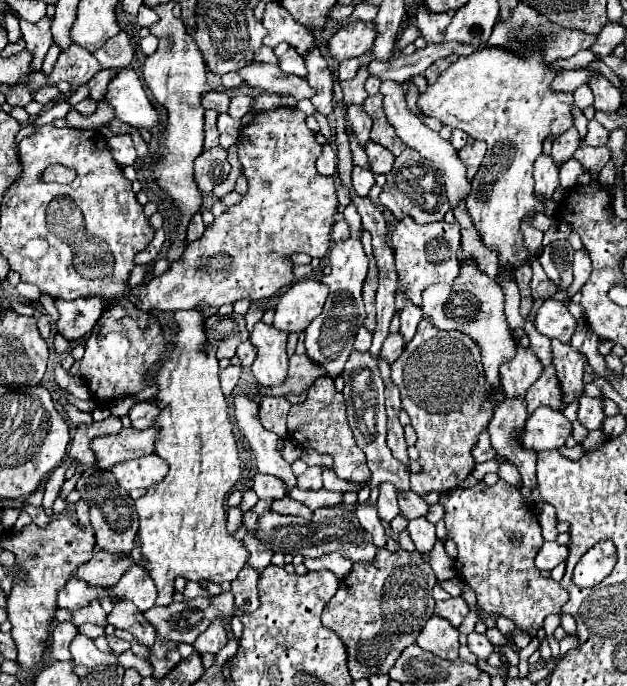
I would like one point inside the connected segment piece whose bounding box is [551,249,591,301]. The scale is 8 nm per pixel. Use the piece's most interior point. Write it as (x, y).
(581, 264)

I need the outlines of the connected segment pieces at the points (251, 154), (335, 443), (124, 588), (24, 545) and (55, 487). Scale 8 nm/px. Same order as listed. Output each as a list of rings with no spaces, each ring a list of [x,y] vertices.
[[[277,107],[269,113],[259,115],[247,127],[241,129],[237,139],[239,161],[242,174],[249,189],[241,201],[229,207],[223,215],[215,217],[211,225],[205,227],[201,239],[185,243],[181,259],[173,261],[171,267],[159,275],[151,277],[139,287],[131,289],[131,301],[145,311],[179,311],[179,309],[203,309],[221,307],[237,299],[259,301],[275,295],[281,287],[293,283],[293,265],[287,259],[293,253],[307,253],[311,257],[325,257],[331,247],[331,227],[337,213],[337,189],[335,177],[319,175],[315,161],[321,153],[321,145],[315,141],[313,131],[305,125],[305,113],[293,107]]]
[[[329,375],[317,377],[317,381],[307,391],[307,399],[299,405],[291,405],[287,415],[287,429],[289,429],[289,437],[301,449],[315,449],[317,453],[331,455],[333,469],[339,479],[359,483],[359,485],[369,481],[369,467],[365,461],[365,453],[361,453],[359,445],[353,439],[351,427],[345,417],[345,399],[343,393],[335,389],[333,377]]]
[[[134,564],[123,574],[118,583],[110,588],[110,592],[111,595],[117,595],[123,600],[131,600],[143,612],[154,606],[157,589],[146,570]]]
[[[53,517],[51,525],[37,527],[27,525],[21,533],[9,531],[3,539],[3,549],[15,553],[17,565],[27,571],[27,579],[15,579],[11,595],[7,599],[7,613],[13,625],[11,635],[17,645],[17,663],[21,669],[33,669],[41,663],[47,651],[49,627],[57,611],[57,593],[67,585],[79,565],[93,557],[95,533],[91,527],[79,527],[69,517]]]
[[[65,461],[61,467],[57,467],[57,469],[53,471],[53,475],[49,477],[49,481],[47,481],[47,485],[45,485],[43,507],[53,507],[53,501],[59,497],[59,489],[61,489],[61,483],[65,481],[67,465],[69,465],[69,461]]]

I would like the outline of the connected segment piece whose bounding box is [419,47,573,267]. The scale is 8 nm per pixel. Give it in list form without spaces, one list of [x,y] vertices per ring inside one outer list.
[[[483,47],[467,57],[459,57],[449,69],[441,73],[437,83],[429,85],[429,89],[419,97],[419,109],[425,115],[433,115],[441,123],[463,129],[469,137],[487,143],[491,163],[483,163],[473,177],[473,189],[467,197],[467,209],[483,241],[489,247],[497,249],[497,253],[501,255],[501,265],[511,263],[513,267],[519,267],[527,261],[525,247],[521,245],[519,223],[527,213],[539,209],[541,205],[535,199],[533,191],[533,163],[541,155],[541,143],[547,137],[557,137],[573,127],[573,95],[551,89],[551,81],[561,71],[565,69],[553,69],[551,63],[543,63],[541,51],[533,55],[521,55],[505,47]]]

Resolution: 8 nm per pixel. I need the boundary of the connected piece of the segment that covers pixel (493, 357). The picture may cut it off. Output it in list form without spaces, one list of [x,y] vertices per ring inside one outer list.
[[[473,257],[461,261],[461,271],[449,285],[431,285],[423,293],[423,315],[429,317],[439,329],[445,331],[461,331],[469,335],[481,349],[481,363],[485,367],[485,377],[489,383],[489,401],[497,407],[507,397],[501,389],[499,365],[513,359],[517,351],[517,343],[511,335],[511,327],[505,317],[505,293],[495,279],[491,279]]]

